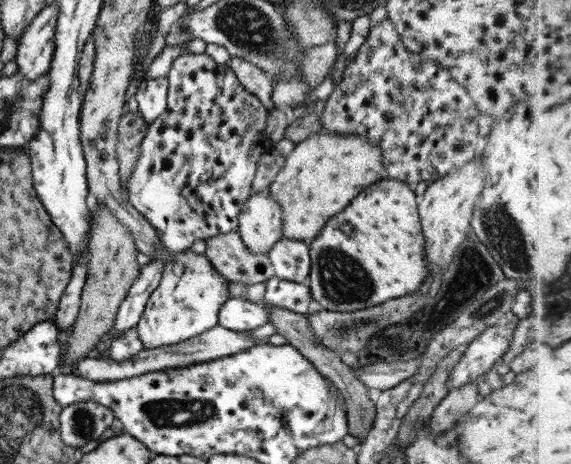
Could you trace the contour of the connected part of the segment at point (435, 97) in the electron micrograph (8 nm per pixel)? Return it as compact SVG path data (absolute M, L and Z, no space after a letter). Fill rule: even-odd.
M388 19L382 20L380 23L371 27L364 43L360 45L356 54L346 62L344 69L344 75L342 79L333 85L330 94L327 96L322 110L321 129L328 131L329 133L340 133L340 134L357 134L363 139L370 141L373 145L381 148L381 155L383 156L383 167L385 168L385 178L394 179L406 184L410 184L414 188L414 184L418 180L422 182L430 182L434 179L440 178L450 171L453 171L456 167L462 166L465 162L468 162L474 155L474 146L476 146L477 135L477 124L476 117L479 116L474 103L470 100L467 95L466 89L458 84L451 76L448 76L449 72L442 68L439 64L433 62L433 60L424 60L419 54L408 52L398 41L398 35L394 31L393 24Z

